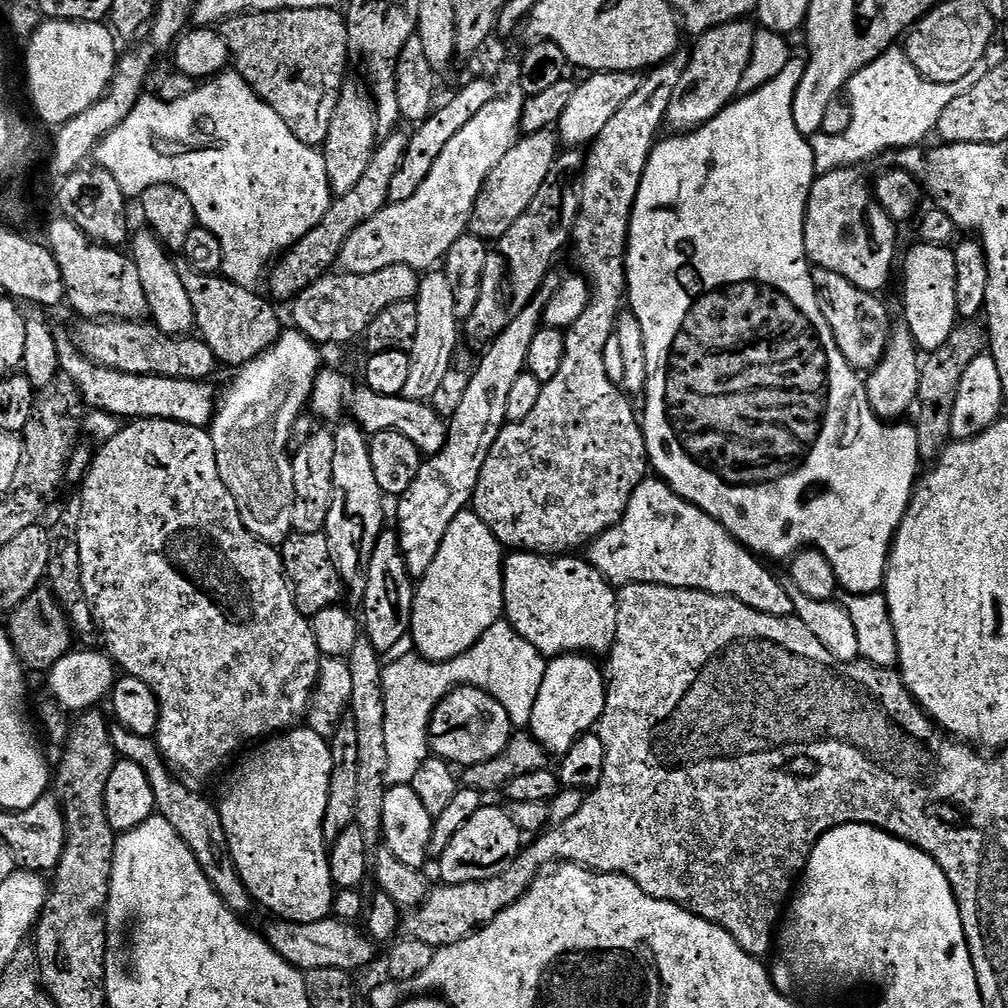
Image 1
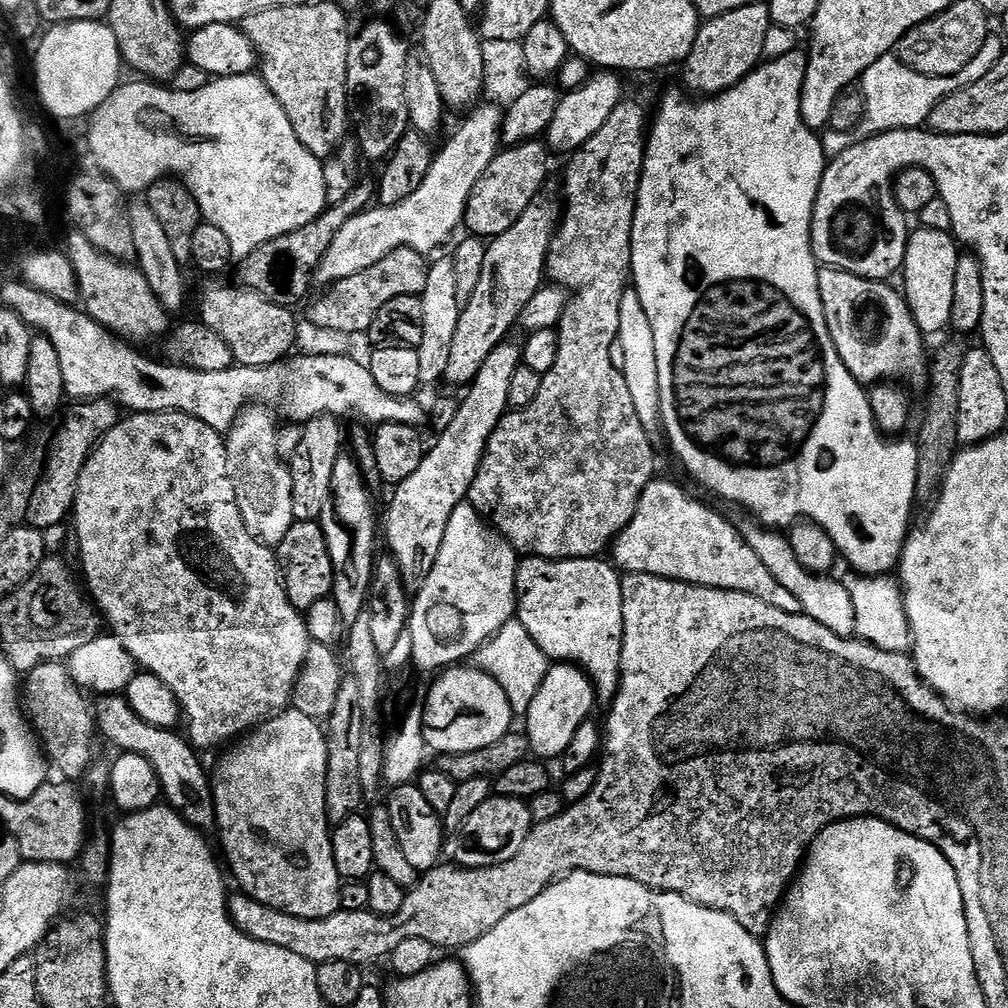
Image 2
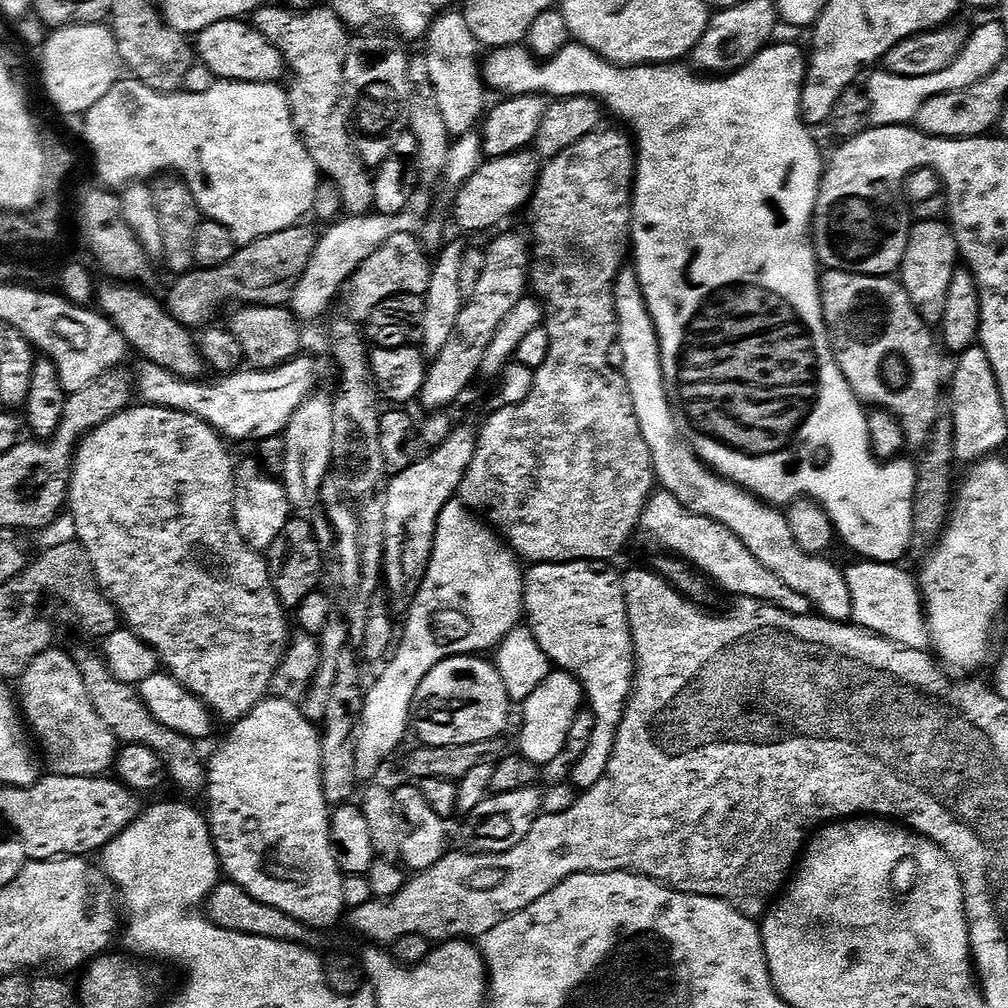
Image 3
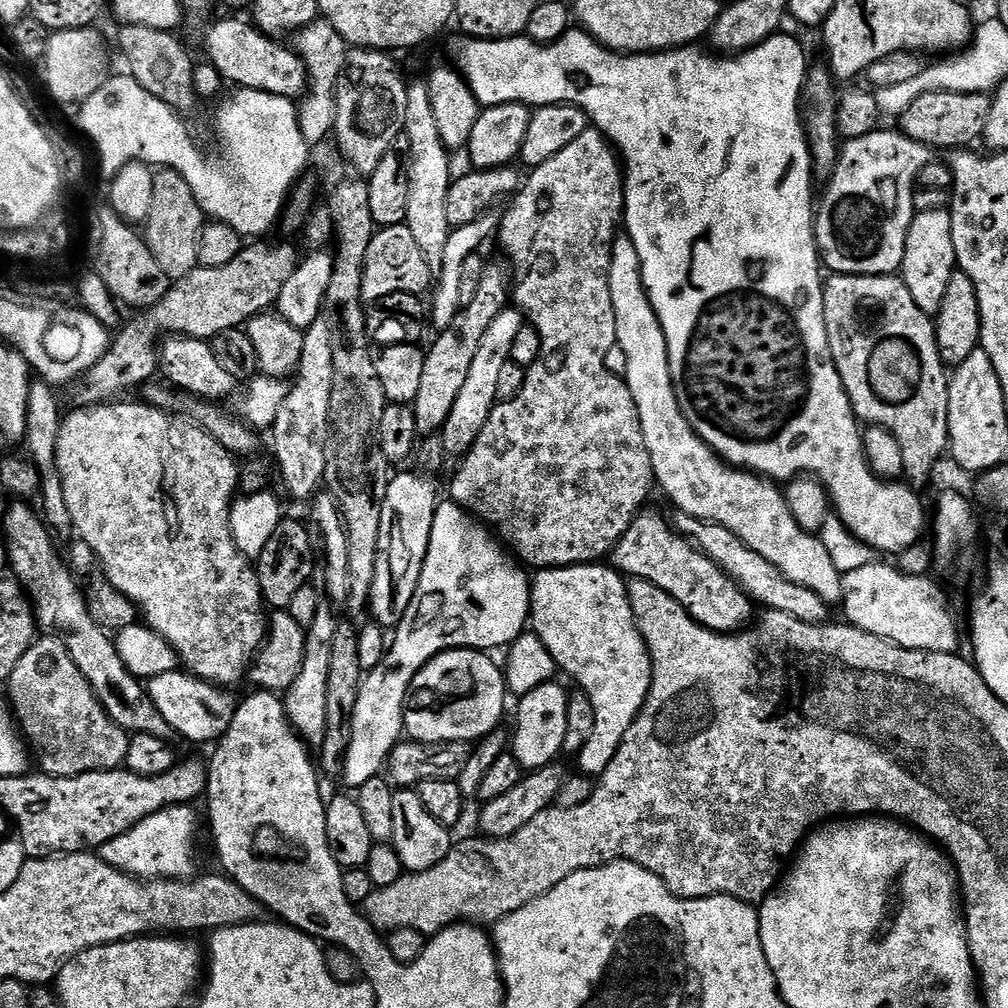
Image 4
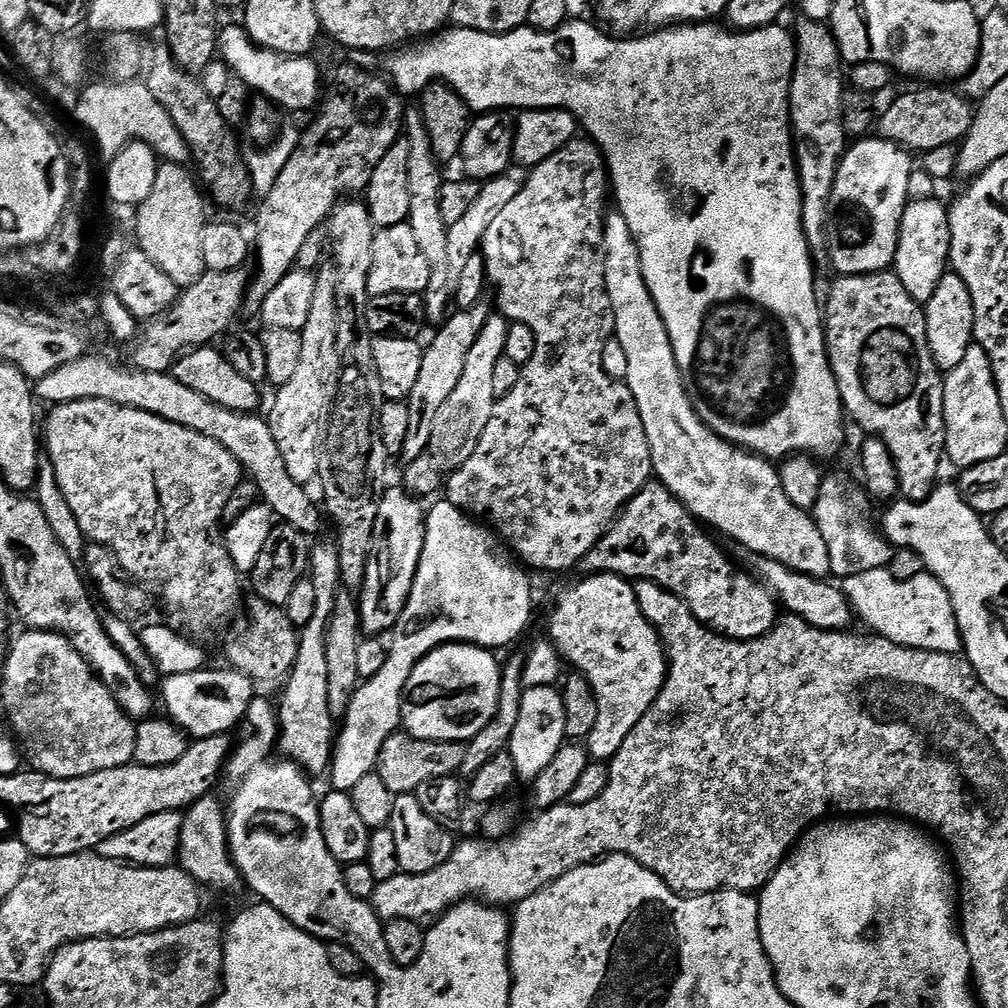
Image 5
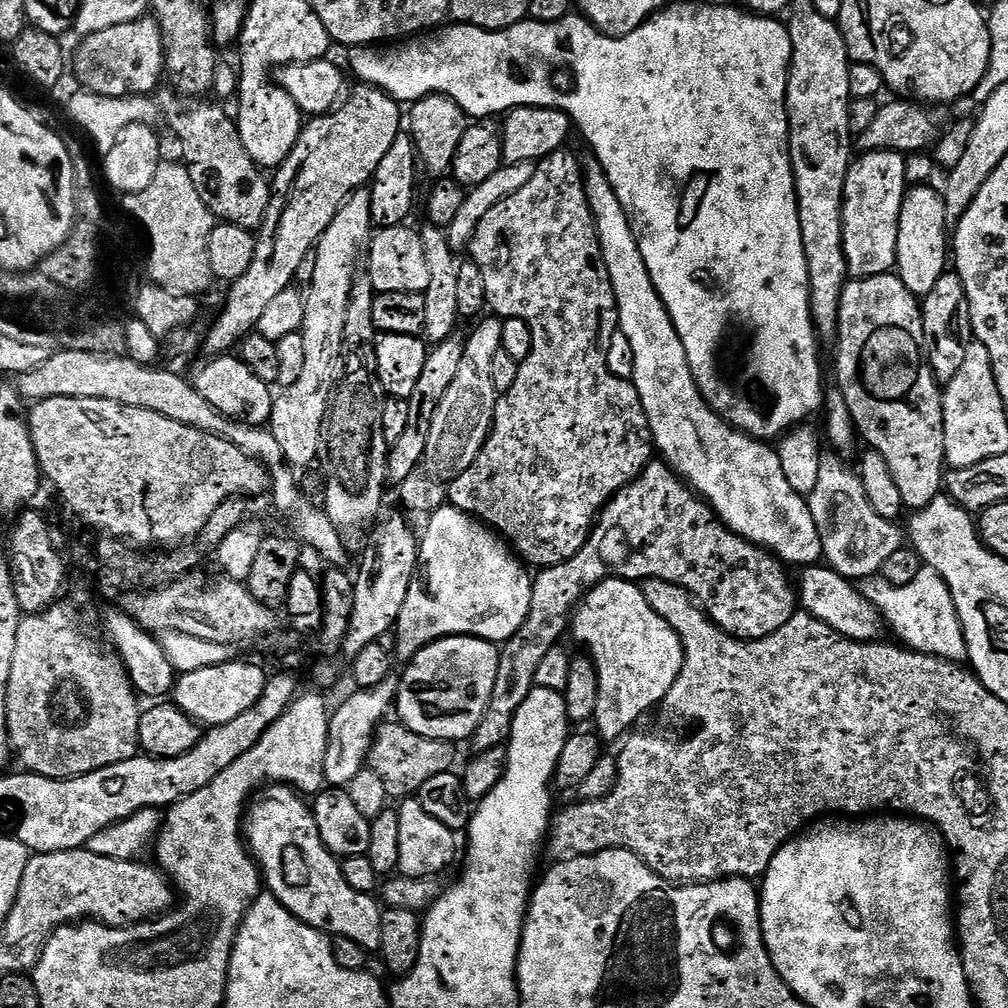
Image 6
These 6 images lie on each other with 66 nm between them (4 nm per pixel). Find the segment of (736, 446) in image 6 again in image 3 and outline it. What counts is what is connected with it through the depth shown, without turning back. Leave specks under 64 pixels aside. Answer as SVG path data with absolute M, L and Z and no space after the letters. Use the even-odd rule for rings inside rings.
M635 267L621 268L616 279L616 317L619 324L617 343L623 347L625 355L621 373L631 392L639 430L650 449L652 468L656 471L659 487L674 494L674 498L678 498L678 502L682 502L682 506L694 514L726 526L744 543L746 550L750 550L750 554L754 554L754 558L766 566L766 570L778 574L778 578L782 578L790 590L798 590L798 594L805 596L824 619L851 621L852 603L844 572L824 560L828 558L823 555L811 556L809 552L804 552L790 532L787 515L779 507L764 503L759 496L713 472L696 457L695 450L684 440L665 389L660 340L648 305L644 303L644 291L640 288Z

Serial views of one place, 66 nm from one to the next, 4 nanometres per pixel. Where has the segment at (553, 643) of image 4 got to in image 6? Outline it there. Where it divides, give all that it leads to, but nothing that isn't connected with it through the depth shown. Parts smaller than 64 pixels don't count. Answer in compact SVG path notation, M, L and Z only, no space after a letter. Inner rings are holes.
M613 578L590 589L570 617L570 636L585 648L583 651L597 670L598 702L594 728L604 742L627 737L655 704L656 707L663 705L670 686L674 686L682 670L684 647L678 634L670 622L666 622L666 618L654 614L650 602L646 602L646 594L642 594L640 584L631 580Z

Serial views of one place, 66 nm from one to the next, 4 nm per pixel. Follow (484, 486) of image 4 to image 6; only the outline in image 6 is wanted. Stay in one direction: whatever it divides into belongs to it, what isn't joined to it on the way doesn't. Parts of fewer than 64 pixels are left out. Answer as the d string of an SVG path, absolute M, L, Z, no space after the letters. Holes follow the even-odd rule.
M561 150L550 154L545 160L536 164L536 173L518 194L498 202L494 210L486 213L486 218L478 222L478 230L474 230L472 241L466 249L470 254L471 263L482 270L482 279L486 282L486 298L488 308L500 318L522 318L526 326L530 326L532 345L530 354L520 361L518 378L514 378L514 386L506 390L496 401L496 413L492 419L492 433L486 438L478 458L474 458L474 466L466 470L456 480L447 485L447 503L451 507L462 510L468 516L475 516L482 524L488 525L493 532L499 534L514 549L517 557L529 565L536 564L537 569L549 568L555 564L566 562L582 550L588 540L589 529L601 510L608 505L609 500L616 496L626 485L653 459L654 445L652 431L646 418L646 410L642 410L642 402L638 398L638 390L631 380L615 377L607 369L607 348L620 326L618 306L610 286L610 274L606 270L606 262L602 258L602 250L598 242L596 225L592 222L592 211L584 189L584 169L581 157L576 157L569 150Z

